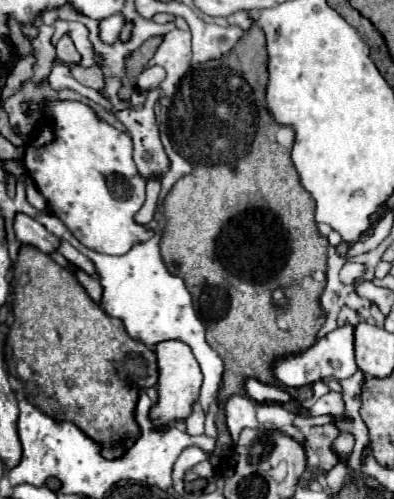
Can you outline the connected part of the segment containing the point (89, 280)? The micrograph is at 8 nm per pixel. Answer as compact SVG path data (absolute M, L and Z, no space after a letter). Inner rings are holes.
M81 276L79 282L81 282L81 286L87 290L87 294L91 296L93 302L99 302L99 300L101 300L103 288L101 288L101 284L99 284L97 278L93 278L93 276Z

